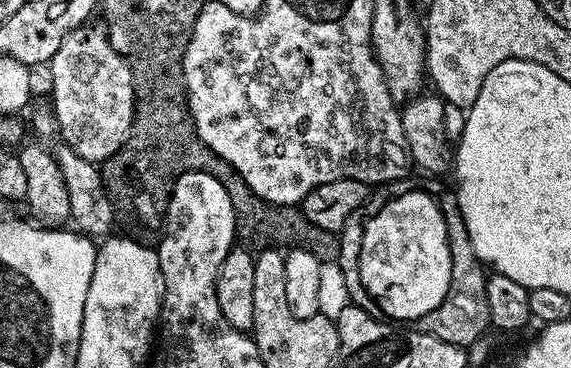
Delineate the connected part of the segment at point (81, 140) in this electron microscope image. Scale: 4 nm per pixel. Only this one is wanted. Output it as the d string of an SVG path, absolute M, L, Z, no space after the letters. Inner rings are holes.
M82 26L71 30L59 42L59 50L55 50L52 60L47 65L49 76L53 79L53 105L51 111L55 117L56 127L61 128L64 147L75 150L79 158L87 158L91 163L100 165L111 158L115 150L127 142L133 125L133 110L137 99L133 93L133 75L129 69L129 61L111 46L109 33L104 27L89 28Z

